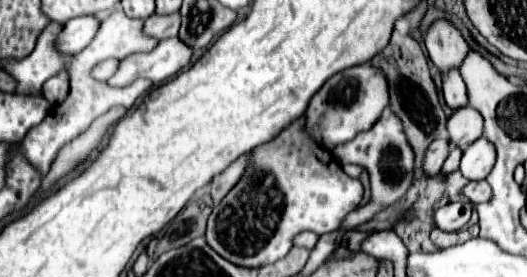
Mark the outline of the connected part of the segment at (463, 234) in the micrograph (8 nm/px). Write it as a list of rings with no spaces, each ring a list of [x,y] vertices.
[[[468,227],[468,229],[462,229],[462,231],[456,231],[456,233],[444,233],[442,229],[432,229],[430,233],[430,239],[440,247],[440,249],[446,249],[450,245],[458,245],[458,243],[464,243],[472,237],[478,237],[478,229],[474,227]]]

